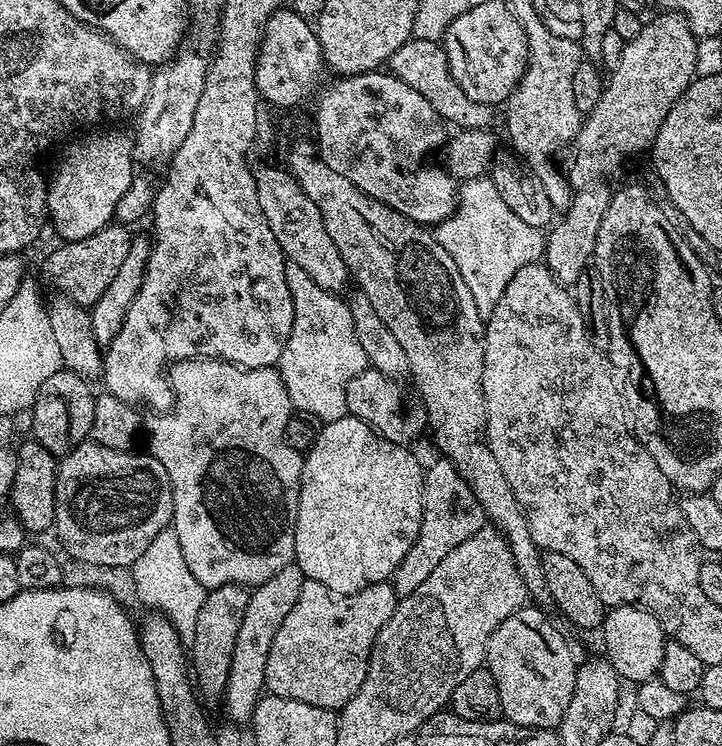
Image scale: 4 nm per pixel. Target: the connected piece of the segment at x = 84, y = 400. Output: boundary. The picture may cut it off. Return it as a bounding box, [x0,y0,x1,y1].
[30,370,96,457]

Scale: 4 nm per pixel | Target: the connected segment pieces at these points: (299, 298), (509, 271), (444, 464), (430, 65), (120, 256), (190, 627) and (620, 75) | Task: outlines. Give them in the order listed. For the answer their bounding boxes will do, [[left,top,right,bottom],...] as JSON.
[[278,263,369,422],[434,178,545,317],[390,458,486,598],[387,38,493,130],[44,222,134,306],[130,527,205,642],[566,11,698,189]]

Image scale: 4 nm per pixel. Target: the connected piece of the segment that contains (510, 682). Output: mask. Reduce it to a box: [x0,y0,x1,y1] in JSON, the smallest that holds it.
[486,606,578,729]

